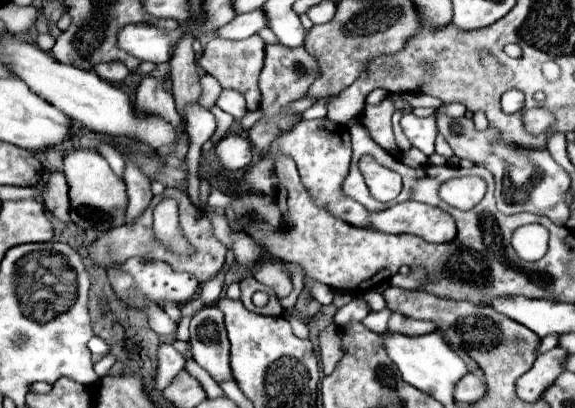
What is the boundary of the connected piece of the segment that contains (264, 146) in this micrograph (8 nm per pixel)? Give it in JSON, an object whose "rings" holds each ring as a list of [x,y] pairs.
{"rings":[[[266,44],[266,58],[264,58],[264,68],[260,72],[260,92],[262,92],[262,102],[260,108],[264,110],[264,116],[248,130],[250,142],[260,150],[260,156],[266,154],[270,142],[280,134],[286,132],[294,126],[300,116],[294,112],[288,112],[286,106],[298,98],[302,98],[310,84],[314,82],[314,76],[318,76],[318,64],[310,54],[300,46],[300,48],[290,48],[282,44]]]}

